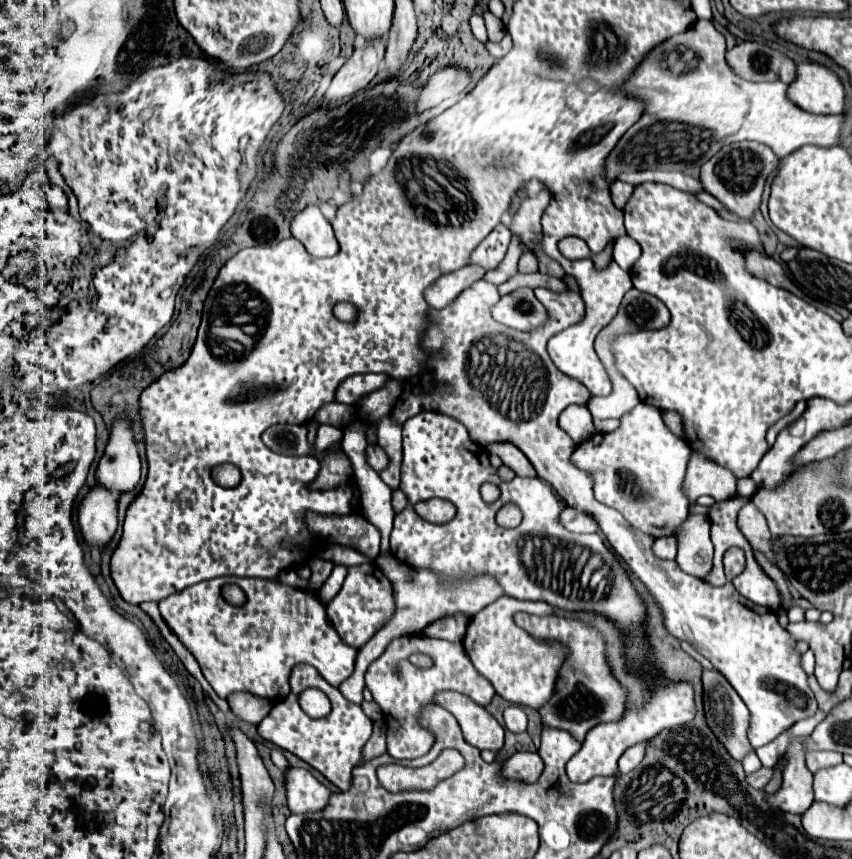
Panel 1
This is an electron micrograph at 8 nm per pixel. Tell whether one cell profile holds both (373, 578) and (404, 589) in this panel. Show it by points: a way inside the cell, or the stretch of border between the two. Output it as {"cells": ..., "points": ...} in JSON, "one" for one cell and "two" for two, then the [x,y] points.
{"cells":"two","points":[[358,649],[362,648],[375,635],[375,632],[380,630],[390,620],[395,609],[392,584],[383,574],[383,571],[374,563]]}

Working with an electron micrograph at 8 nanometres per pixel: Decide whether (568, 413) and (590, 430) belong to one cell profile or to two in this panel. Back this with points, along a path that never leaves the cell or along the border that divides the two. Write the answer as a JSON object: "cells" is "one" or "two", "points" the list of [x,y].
{"cells":"one","points":[[580,421]]}

